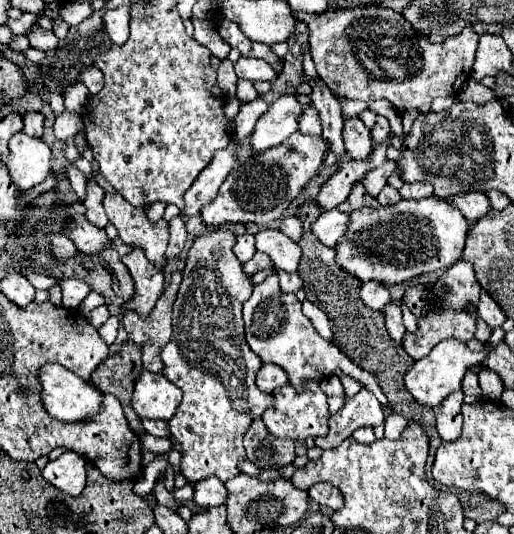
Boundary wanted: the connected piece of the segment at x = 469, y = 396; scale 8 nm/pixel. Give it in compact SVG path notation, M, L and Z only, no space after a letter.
M479 364L479 368L471 368L465 378L463 378L463 394L464 402L467 404L473 404L477 400L482 399L481 388L479 388L479 370L483 368L483 364Z

